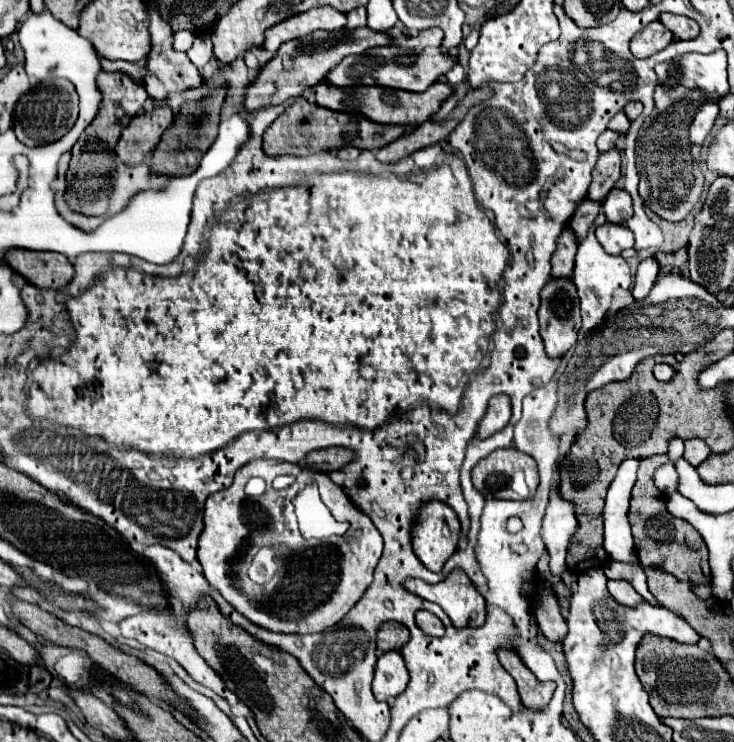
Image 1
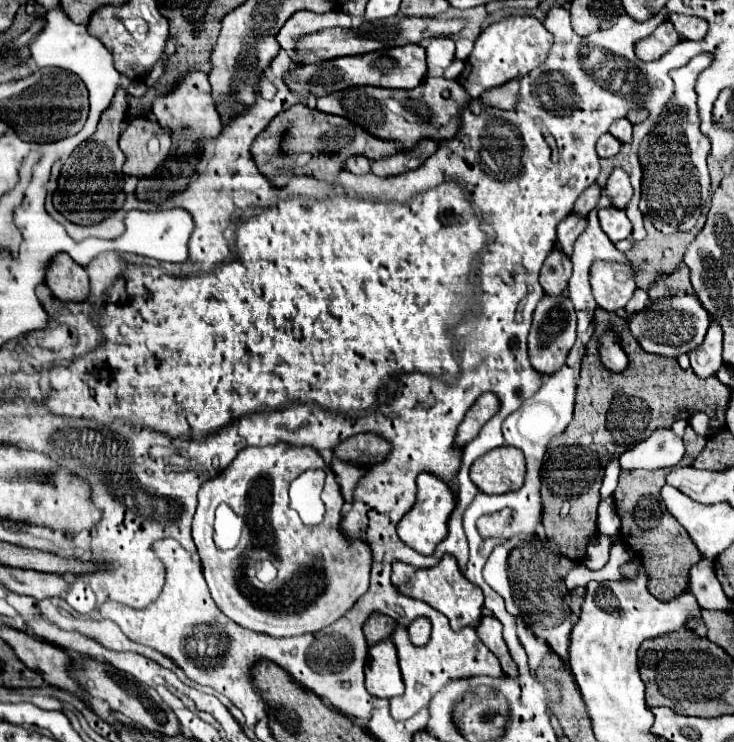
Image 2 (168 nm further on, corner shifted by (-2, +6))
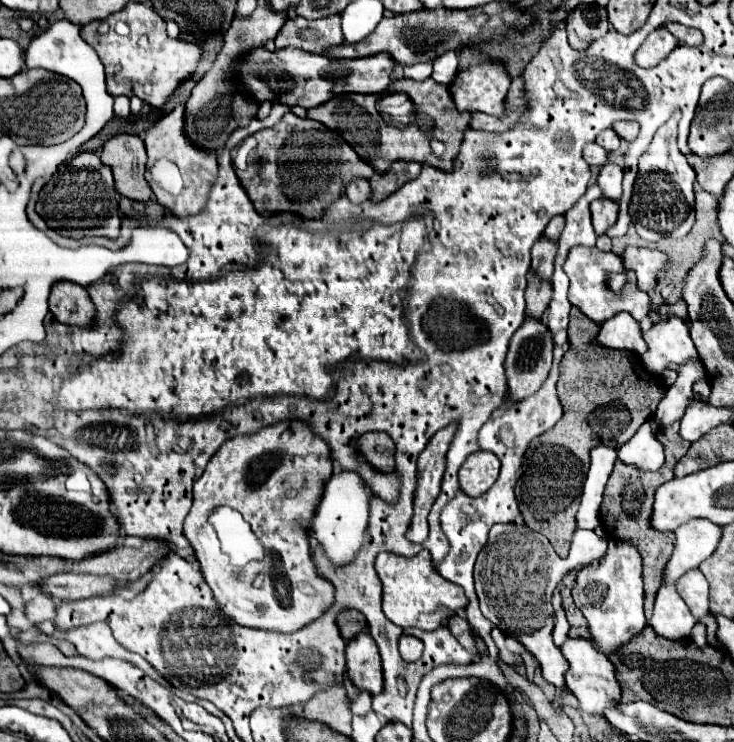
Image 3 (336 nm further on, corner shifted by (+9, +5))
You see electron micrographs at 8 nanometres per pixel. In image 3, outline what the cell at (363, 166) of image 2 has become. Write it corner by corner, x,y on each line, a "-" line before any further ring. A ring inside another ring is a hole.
353,179
347,187
345,187
345,195
353,201
353,203
363,203
365,199
369,199
369,193
371,193
371,187
369,187
369,181
367,179

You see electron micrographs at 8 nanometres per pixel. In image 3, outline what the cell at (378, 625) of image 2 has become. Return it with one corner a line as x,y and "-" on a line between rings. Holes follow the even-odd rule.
347,609
339,615
339,631
345,641
351,641
361,629
367,629
367,623
365,623
365,615
361,615
359,611

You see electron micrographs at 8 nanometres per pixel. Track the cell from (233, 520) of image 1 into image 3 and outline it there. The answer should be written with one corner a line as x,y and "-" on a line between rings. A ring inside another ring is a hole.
281,421
259,433
225,441
211,457
205,473
195,481
193,507
185,519
183,535
195,551
201,573
217,605
237,625
293,633
325,615
333,605
335,587
329,579
319,575
311,557
309,531
305,531
305,523
313,519
313,511
317,511
317,503
323,495
323,485
331,475
333,463
327,443
313,435
305,423
-
217,505
229,505
243,513
265,547
265,557
261,561
251,561
239,579
231,577
233,567
229,567
223,557
211,559
211,549
201,547
207,515
-
259,575
263,575
263,583
255,587

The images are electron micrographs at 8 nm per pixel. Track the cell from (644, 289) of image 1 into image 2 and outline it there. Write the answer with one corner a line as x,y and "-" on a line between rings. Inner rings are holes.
636,290
636,294
632,296
632,300
626,304
626,308
624,308
624,312
626,312
626,318
630,318
634,312
640,312
640,310
644,310
646,306
648,306
648,302
650,302
650,298
648,298
648,294
644,292
644,290

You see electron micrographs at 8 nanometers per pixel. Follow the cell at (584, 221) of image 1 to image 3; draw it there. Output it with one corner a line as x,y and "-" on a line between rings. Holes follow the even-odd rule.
547,237
537,239
537,243
531,249
531,269
543,279
551,279
555,255
557,255
557,241
551,241

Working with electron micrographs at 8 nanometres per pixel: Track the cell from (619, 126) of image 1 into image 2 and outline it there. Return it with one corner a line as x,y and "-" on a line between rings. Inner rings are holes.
620,118
610,126
610,134
614,138
618,138
620,142
630,142
632,140
632,124
626,118

